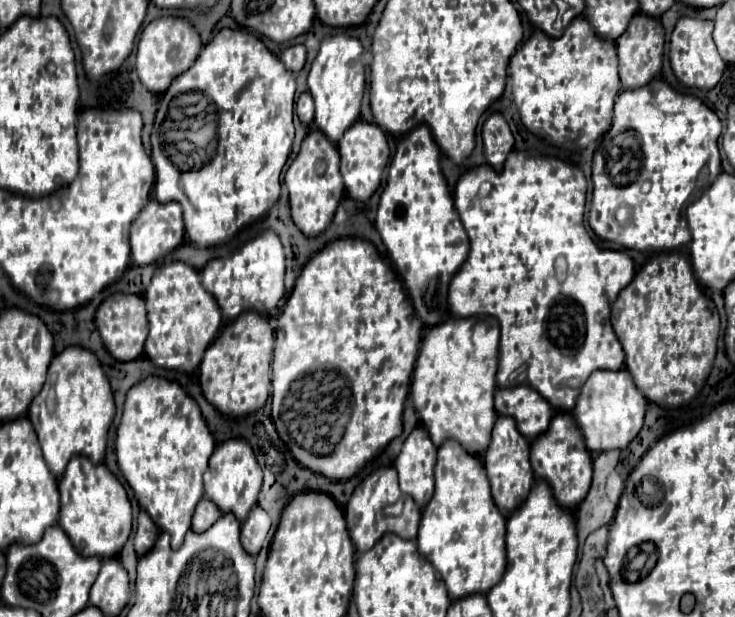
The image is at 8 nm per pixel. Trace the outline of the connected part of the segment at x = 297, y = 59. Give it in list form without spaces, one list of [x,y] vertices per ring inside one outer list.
[[[294,44],[290,48],[286,48],[280,54],[280,60],[284,62],[284,66],[292,72],[300,72],[304,62],[306,62],[306,46],[304,44]]]

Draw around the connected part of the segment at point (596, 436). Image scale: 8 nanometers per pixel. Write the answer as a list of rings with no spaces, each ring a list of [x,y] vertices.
[[[626,368],[596,370],[584,382],[572,414],[576,418],[576,424],[580,424],[580,430],[584,432],[588,450],[602,452],[608,448],[626,448],[634,440],[634,436],[642,428],[646,404],[648,404],[648,400],[636,388],[632,374]]]

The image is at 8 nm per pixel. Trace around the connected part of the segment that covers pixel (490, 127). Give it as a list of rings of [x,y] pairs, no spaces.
[[[494,112],[482,126],[482,140],[484,140],[484,154],[486,160],[492,168],[496,168],[496,172],[500,172],[508,152],[514,146],[514,138],[510,132],[508,122]]]

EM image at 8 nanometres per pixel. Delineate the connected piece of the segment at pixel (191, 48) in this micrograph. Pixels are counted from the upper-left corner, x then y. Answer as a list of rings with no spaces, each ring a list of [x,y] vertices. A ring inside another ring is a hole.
[[[180,16],[156,18],[140,34],[138,52],[136,52],[136,72],[142,84],[150,92],[164,94],[168,86],[172,84],[172,80],[194,64],[200,48],[202,48],[202,38],[190,20],[180,18]]]

